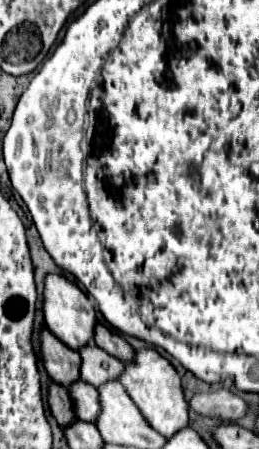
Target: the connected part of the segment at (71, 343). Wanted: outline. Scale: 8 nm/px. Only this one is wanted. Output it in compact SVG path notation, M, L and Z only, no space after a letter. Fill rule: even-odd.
M47 273L45 275L45 279L43 279L43 315L45 315L45 323L47 323L49 331L57 339L67 343L67 347L77 351L79 347L83 347L83 343L91 341L91 331L97 323L95 301L91 297L87 297L65 275L57 275L57 273Z

